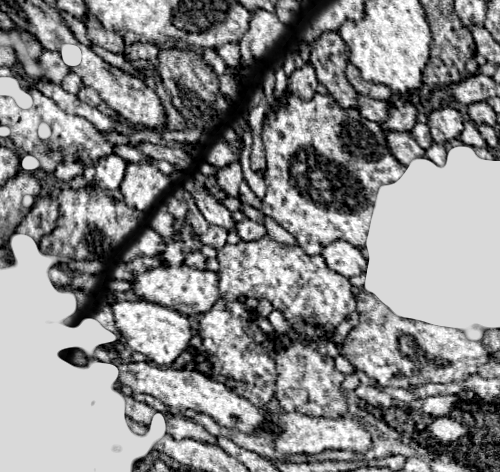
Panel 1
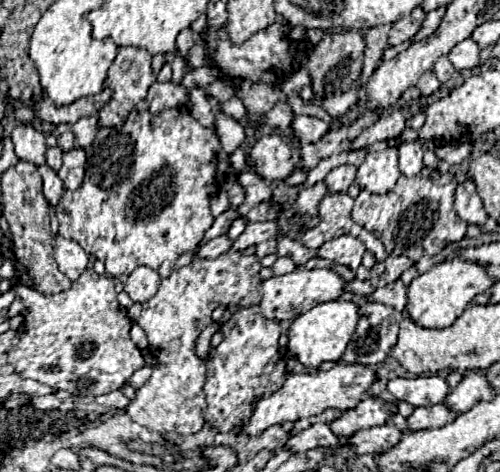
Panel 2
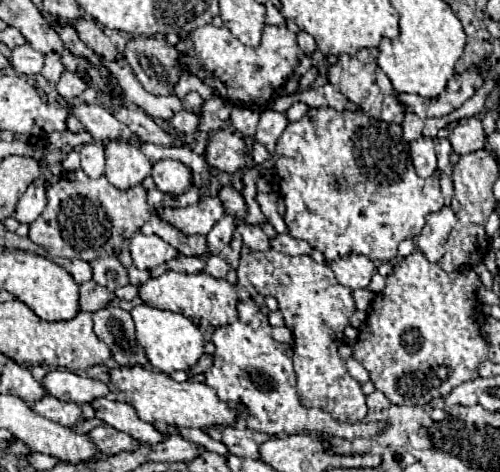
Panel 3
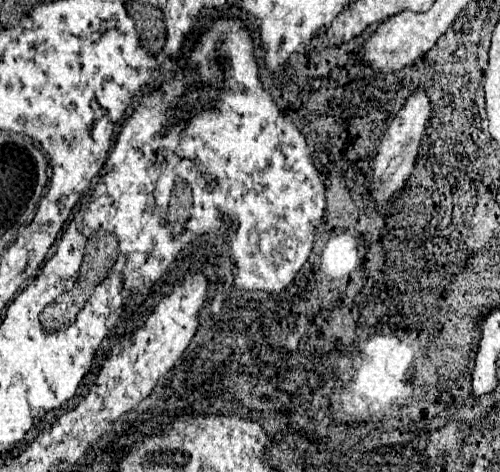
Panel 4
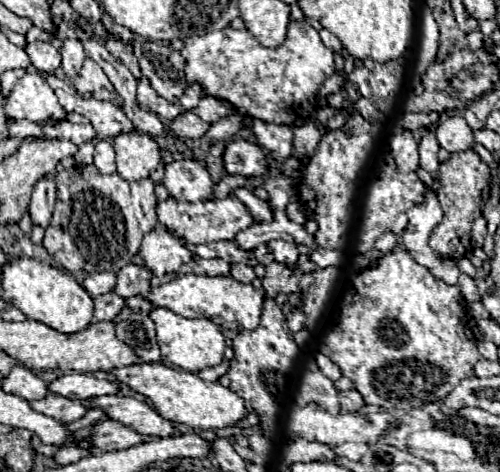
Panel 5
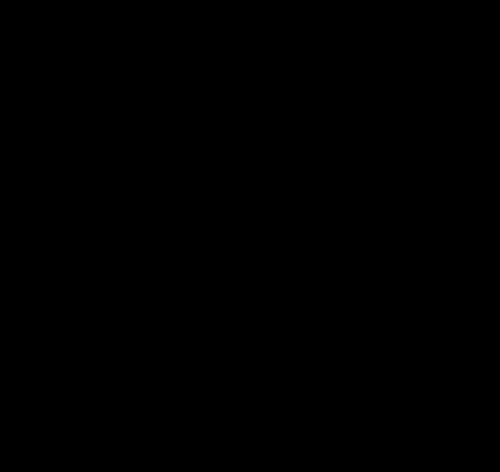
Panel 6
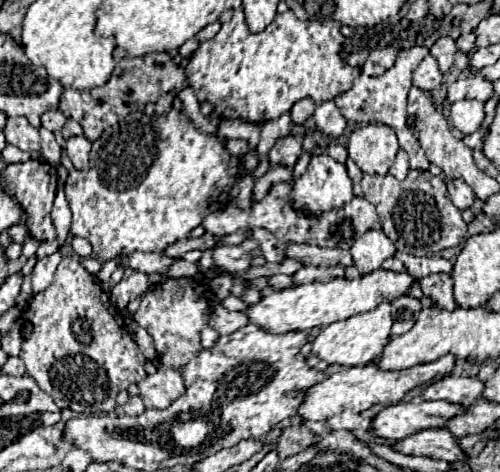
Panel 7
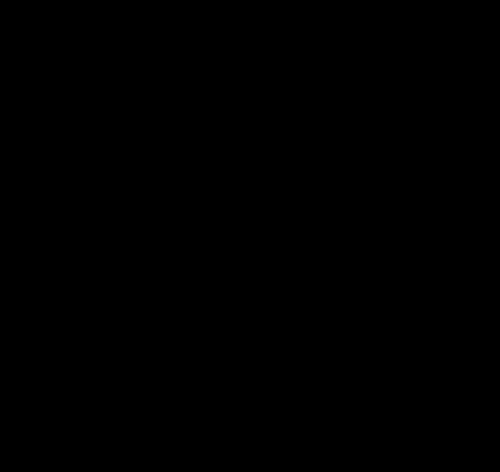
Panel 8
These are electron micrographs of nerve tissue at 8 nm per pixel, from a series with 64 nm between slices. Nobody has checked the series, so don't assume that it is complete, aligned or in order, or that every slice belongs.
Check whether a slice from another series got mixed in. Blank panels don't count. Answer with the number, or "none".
4

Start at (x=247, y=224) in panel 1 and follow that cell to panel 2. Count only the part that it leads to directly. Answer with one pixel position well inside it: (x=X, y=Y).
(x=213, y=249)

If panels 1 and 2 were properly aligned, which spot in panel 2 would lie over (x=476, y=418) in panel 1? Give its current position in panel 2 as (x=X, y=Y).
(x=6, y=412)

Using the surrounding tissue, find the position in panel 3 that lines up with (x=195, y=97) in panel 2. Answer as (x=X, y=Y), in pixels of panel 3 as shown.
(x=299, y=100)

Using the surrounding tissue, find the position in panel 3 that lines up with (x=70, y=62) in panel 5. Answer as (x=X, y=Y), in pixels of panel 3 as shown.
(x=50, y=63)

